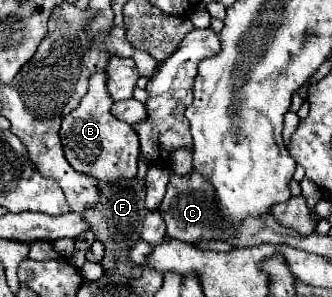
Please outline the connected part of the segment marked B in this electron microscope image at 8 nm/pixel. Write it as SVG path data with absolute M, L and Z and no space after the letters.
M94 73L90 77L88 93L82 97L78 109L74 109L70 115L62 119L62 147L66 161L78 171L86 173L98 181L116 183L120 179L132 179L138 171L138 155L140 155L140 143L134 129L118 121L112 113L112 99L106 89L106 73Z

